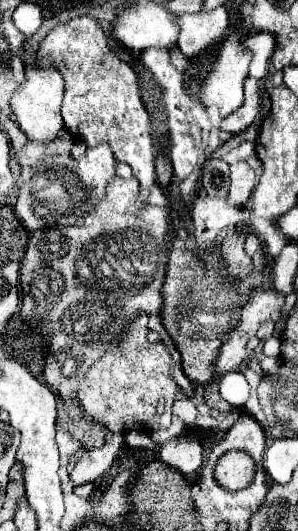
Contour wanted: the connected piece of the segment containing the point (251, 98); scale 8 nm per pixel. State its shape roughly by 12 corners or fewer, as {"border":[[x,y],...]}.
{"border":[[244,81],[244,105],[220,129],[232,135],[250,127],[260,111],[260,85]]}

